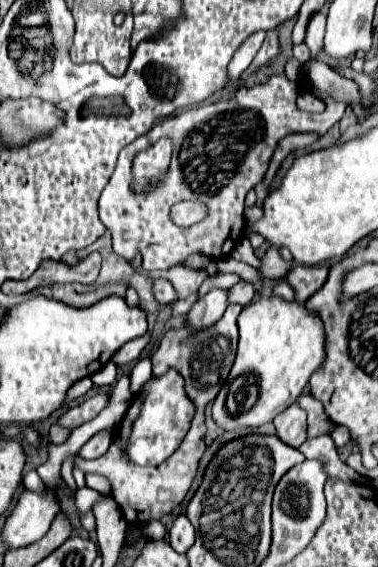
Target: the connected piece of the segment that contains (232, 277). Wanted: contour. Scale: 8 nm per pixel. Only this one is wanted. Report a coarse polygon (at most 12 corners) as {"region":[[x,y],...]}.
{"region":[[217,272],[198,290],[202,298],[213,288],[227,290],[241,280],[239,274]]}

